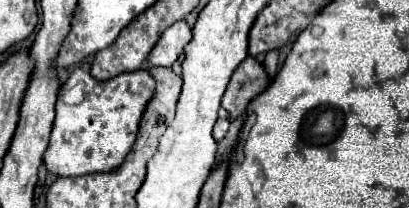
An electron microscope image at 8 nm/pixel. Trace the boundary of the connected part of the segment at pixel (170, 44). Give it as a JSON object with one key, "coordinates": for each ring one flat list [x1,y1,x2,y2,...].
{"coordinates":[[185,21,173,23,169,29,165,29,163,37,157,41,157,45,151,49,147,61,153,67,171,67,179,55,183,53,185,45,191,41,191,29]]}

